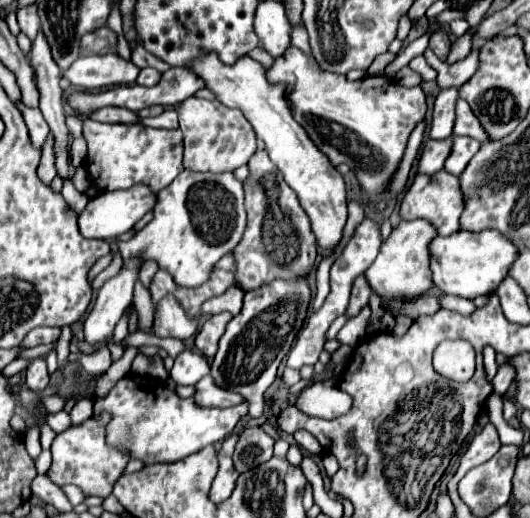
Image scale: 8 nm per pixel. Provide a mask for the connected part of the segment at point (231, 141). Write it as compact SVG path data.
M191 96L177 106L179 128L183 132L185 158L183 166L193 172L233 172L235 168L247 164L247 160L257 150L255 132L241 110L227 108L217 100L203 100Z

